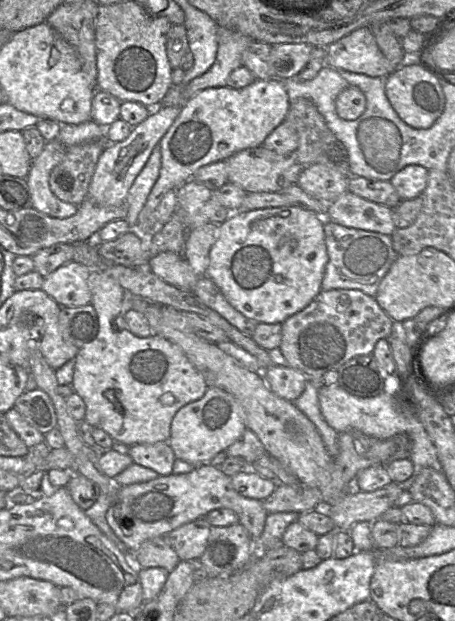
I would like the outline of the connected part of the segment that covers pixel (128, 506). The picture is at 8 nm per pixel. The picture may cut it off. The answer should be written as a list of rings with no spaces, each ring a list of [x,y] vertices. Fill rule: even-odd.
[[[206,463],[195,467],[193,471],[186,474],[159,476],[151,481],[122,486],[116,494],[116,500],[106,512],[107,522],[115,535],[131,551],[136,553],[146,540],[163,537],[186,523],[198,518],[204,518],[213,510],[228,508],[237,514],[239,523],[243,525],[251,540],[255,542],[261,538],[268,512],[263,507],[262,501],[239,494],[233,488],[231,478],[225,475],[219,468]]]

